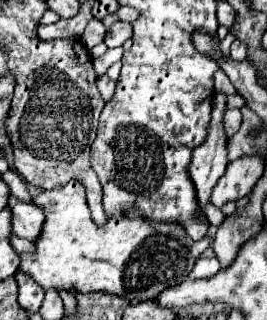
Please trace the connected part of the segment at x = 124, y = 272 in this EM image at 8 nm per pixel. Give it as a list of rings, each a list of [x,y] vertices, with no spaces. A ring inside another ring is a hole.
[[[70,181],[60,189],[42,191],[34,197],[34,205],[42,207],[46,223],[42,223],[42,235],[34,241],[34,253],[20,253],[20,273],[30,275],[44,291],[76,291],[76,293],[112,293],[122,295],[124,299],[148,301],[156,297],[166,287],[182,283],[192,271],[196,259],[210,247],[210,239],[192,241],[180,225],[146,221],[140,215],[122,215],[110,219],[104,227],[96,227],[90,219],[90,209],[84,197],[84,187],[78,181]]]

